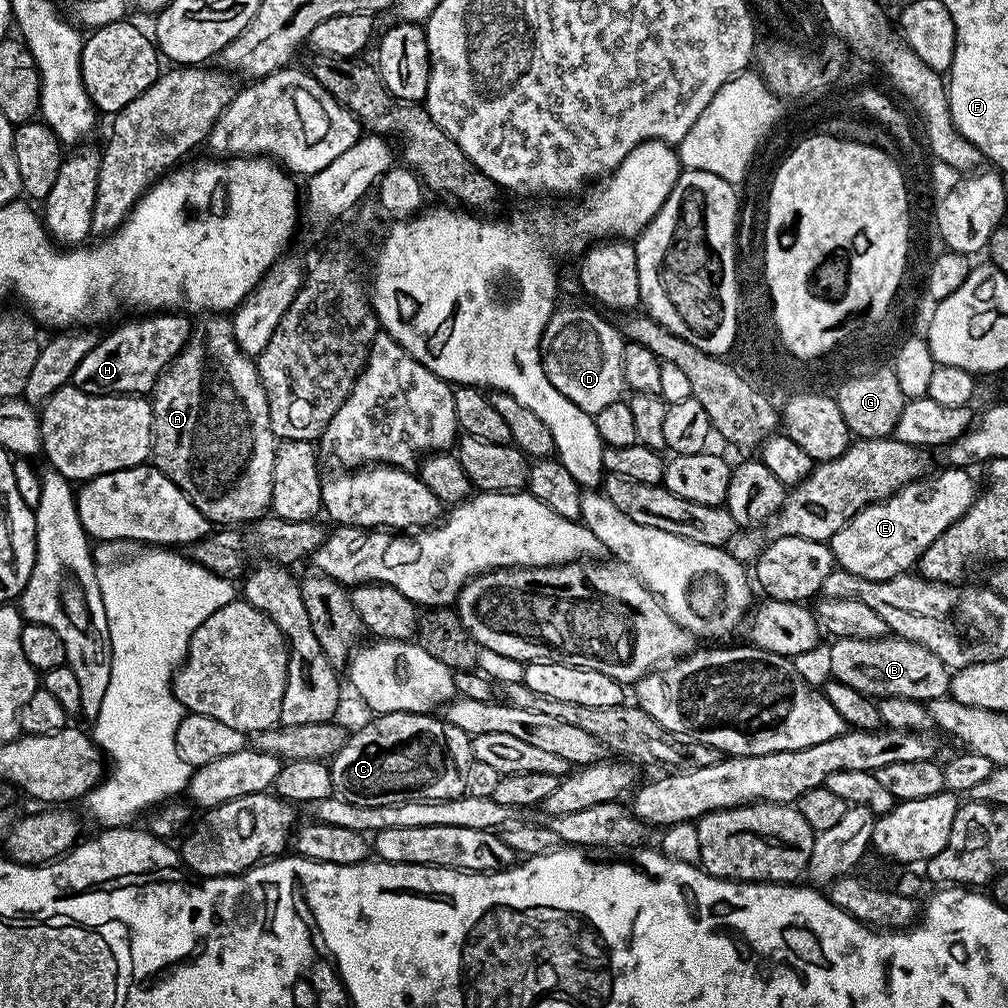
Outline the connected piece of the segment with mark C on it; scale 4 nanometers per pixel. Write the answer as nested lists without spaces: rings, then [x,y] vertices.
[[[381,712],[371,718],[369,724],[349,735],[330,761],[335,795],[358,806],[390,806],[407,800],[453,800],[467,793],[466,776],[473,762],[472,736],[436,714]]]

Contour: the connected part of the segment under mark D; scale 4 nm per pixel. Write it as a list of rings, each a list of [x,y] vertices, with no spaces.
[[[564,308],[553,312],[540,339],[540,361],[554,390],[566,394],[574,406],[594,414],[625,395],[622,354],[626,343],[621,329],[588,308]]]

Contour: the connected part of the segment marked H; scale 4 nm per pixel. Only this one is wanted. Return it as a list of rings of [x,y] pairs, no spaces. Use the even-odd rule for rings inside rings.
[[[176,310],[141,316],[144,316],[141,320],[118,325],[109,336],[101,335],[90,354],[78,362],[78,370],[74,370],[70,383],[95,396],[147,397],[160,381],[161,374],[172,365],[172,359],[186,346],[194,324],[191,319],[187,320],[187,315]]]

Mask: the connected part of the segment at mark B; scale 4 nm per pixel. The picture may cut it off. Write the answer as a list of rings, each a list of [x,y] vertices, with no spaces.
[[[895,634],[879,636],[877,640],[866,638],[836,638],[830,644],[830,670],[831,679],[846,682],[846,686],[854,686],[864,696],[873,698],[890,697],[912,699],[921,702],[930,700],[943,700],[949,695],[948,682],[950,669],[926,646],[913,640],[904,640]]]

